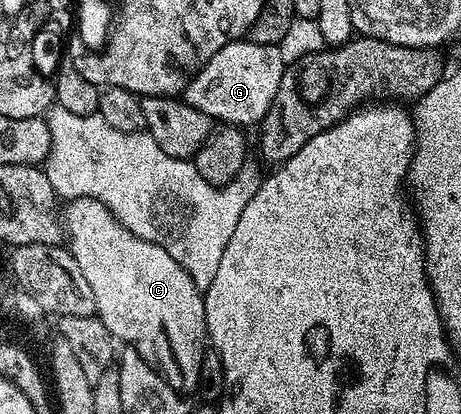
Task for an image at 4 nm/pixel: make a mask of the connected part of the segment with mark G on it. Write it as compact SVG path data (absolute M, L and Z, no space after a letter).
M240 38L226 44L194 78L189 81L185 89L185 99L201 114L211 117L212 121L222 122L227 126L252 126L258 125L264 114L273 102L273 94L277 94L277 86L281 86L281 74L285 67L282 47L274 44L255 44L250 38Z

